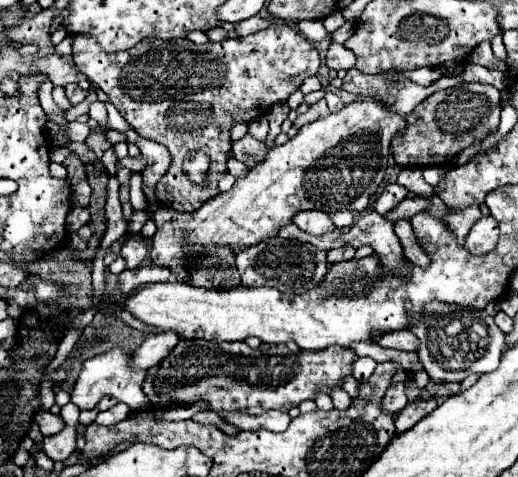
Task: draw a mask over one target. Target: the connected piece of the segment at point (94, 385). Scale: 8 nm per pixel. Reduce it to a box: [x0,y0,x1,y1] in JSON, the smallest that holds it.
[71,347,149,411]

